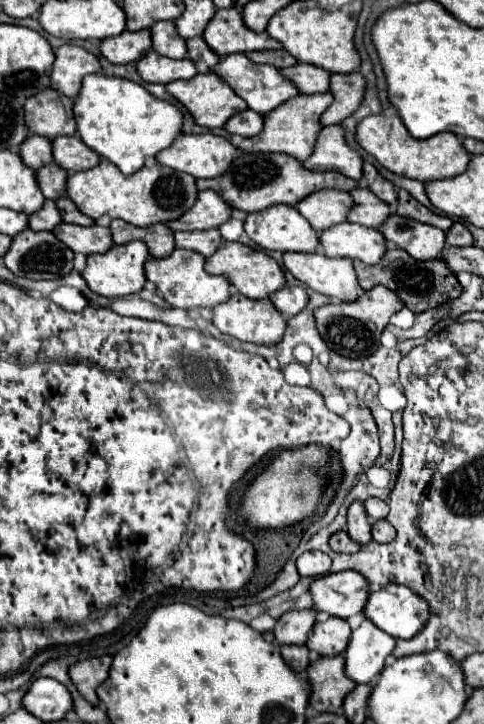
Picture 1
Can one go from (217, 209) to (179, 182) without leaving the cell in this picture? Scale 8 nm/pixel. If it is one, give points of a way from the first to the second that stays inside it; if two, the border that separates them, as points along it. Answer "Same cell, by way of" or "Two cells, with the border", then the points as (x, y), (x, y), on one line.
Two cells, with the border (166, 224), (168, 221), (178, 220), (178, 217), (181, 217), (188, 209), (193, 208), (199, 192)

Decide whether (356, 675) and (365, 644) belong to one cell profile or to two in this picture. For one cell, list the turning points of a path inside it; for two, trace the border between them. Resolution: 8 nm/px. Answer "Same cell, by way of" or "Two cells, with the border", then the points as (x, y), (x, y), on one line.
Same cell, by way of (358, 660)

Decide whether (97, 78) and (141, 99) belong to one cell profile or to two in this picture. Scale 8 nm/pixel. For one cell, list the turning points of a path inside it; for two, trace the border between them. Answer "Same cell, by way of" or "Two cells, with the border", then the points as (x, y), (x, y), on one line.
Same cell, by way of (128, 101)

